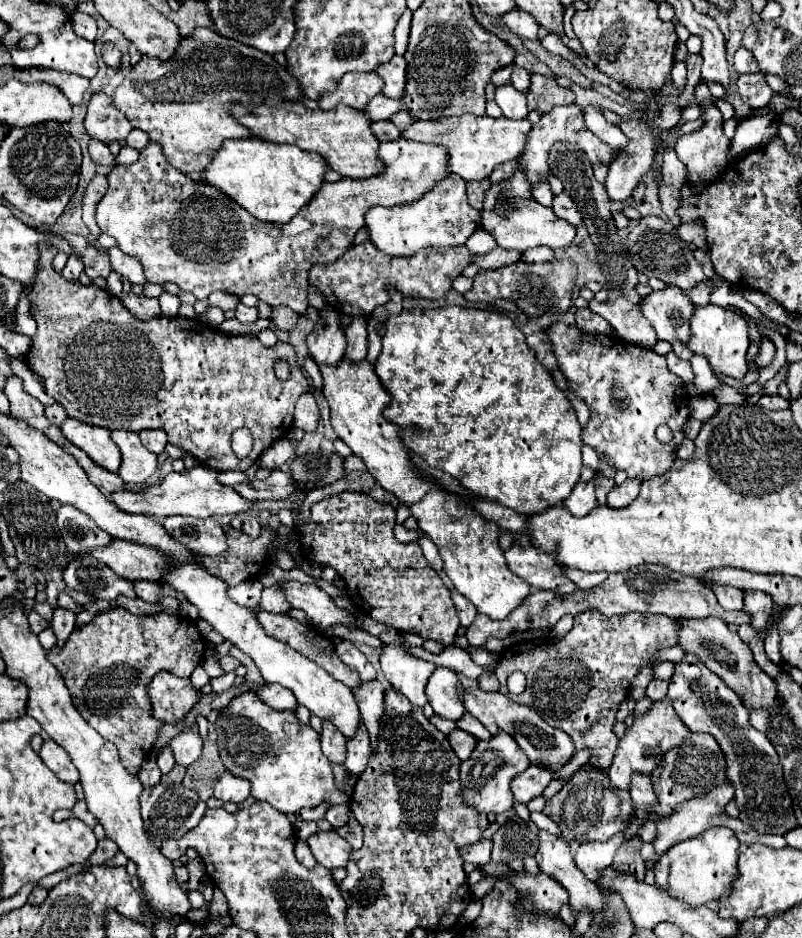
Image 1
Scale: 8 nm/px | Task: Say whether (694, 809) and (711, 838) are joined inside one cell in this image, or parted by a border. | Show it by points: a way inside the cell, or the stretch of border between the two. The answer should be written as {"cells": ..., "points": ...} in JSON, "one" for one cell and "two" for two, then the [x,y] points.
{"cells":"two","points":[[671,848],[674,845],[680,844],[680,841],[700,836],[700,833],[703,833],[706,829],[719,826],[732,829],[736,834],[739,844]]}

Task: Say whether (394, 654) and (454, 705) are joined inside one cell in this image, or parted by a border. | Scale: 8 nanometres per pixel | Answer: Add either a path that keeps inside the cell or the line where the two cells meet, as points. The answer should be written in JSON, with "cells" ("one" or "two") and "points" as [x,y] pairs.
{"cells":"two","points":[[429,703],[428,696],[425,692],[426,685],[428,684],[428,679],[432,676],[432,673],[434,673],[434,671],[437,668]]}

